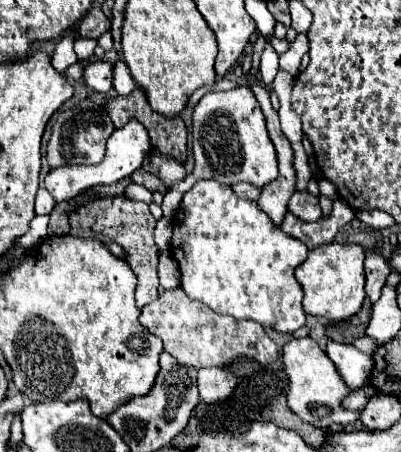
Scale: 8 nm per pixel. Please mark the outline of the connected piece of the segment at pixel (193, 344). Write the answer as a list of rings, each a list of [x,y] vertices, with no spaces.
[[[181,288],[165,290],[159,298],[141,308],[139,322],[165,344],[165,350],[181,364],[193,368],[227,366],[237,356],[249,356],[259,364],[269,364],[277,358],[275,342],[265,334],[263,326],[251,320],[237,320],[231,316],[215,314],[203,302],[189,300]]]

